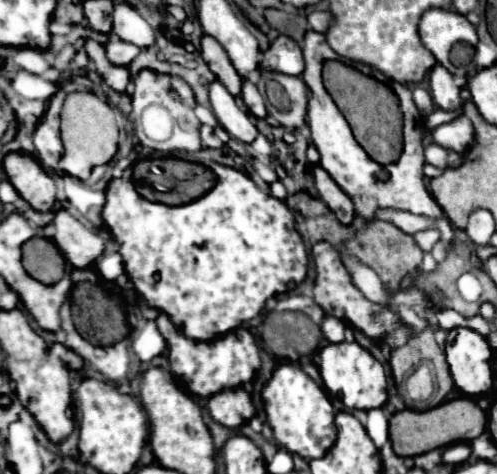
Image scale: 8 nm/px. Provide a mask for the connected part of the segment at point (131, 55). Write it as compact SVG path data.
M109 41L105 45L107 51L107 59L115 65L129 65L137 55L139 55L139 47L131 45L127 41Z

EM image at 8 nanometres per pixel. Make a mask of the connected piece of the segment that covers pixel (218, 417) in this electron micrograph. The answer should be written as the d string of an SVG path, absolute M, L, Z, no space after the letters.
M243 387L225 389L225 391L215 393L209 399L207 409L217 423L221 423L229 429L241 427L243 423L247 423L255 415L255 407L251 403L251 397Z

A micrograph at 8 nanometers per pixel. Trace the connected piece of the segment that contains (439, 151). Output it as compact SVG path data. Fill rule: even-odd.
M431 143L427 149L425 149L425 161L435 165L435 167L441 167L445 169L447 167L447 149L439 147L437 143Z

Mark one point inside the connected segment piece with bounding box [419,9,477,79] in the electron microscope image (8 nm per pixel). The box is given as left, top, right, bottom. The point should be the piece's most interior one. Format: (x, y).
(440, 29)

